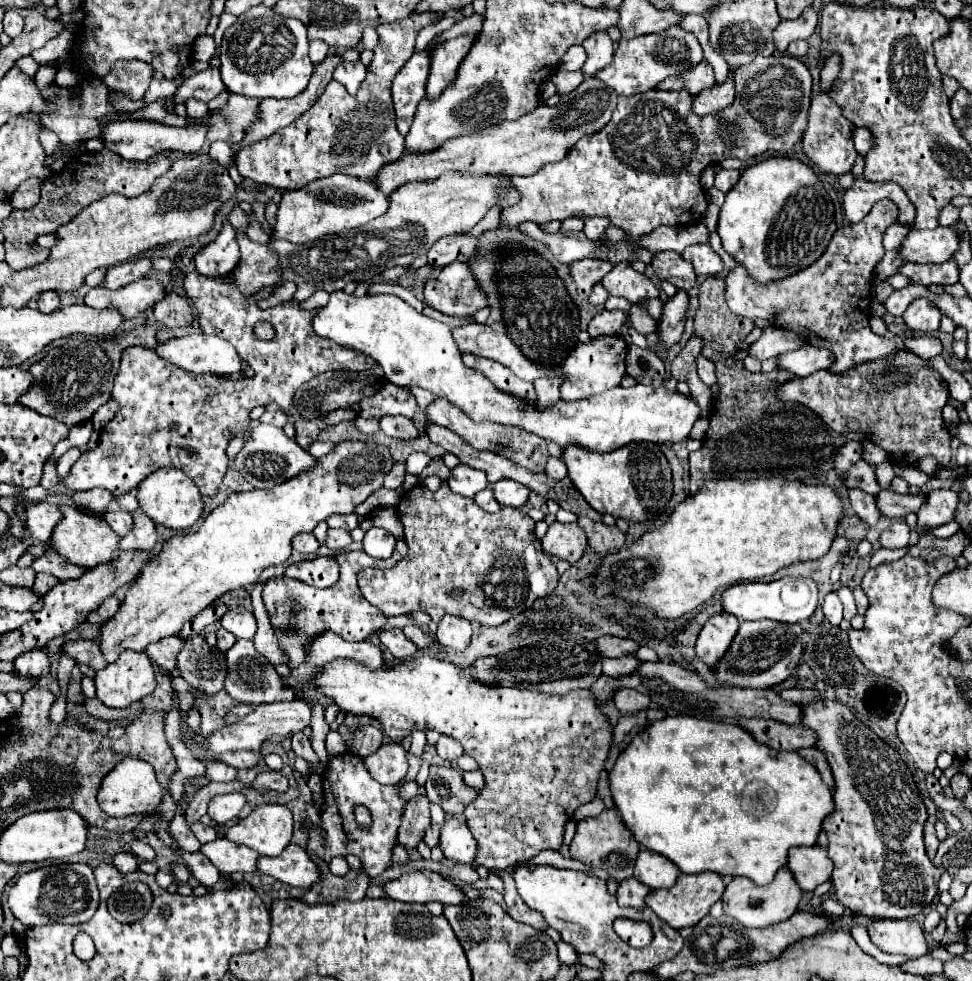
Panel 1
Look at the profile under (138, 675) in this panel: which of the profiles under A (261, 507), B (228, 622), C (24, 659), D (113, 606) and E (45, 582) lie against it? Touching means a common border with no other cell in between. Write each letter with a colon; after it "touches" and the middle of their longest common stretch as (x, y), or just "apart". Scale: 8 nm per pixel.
A: touches (122, 651)
B: apart
C: apart
D: apart
E: apart

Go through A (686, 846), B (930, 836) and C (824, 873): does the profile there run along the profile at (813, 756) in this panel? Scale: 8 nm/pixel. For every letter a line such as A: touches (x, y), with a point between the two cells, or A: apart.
A: touches (816, 770)
B: apart
C: apart

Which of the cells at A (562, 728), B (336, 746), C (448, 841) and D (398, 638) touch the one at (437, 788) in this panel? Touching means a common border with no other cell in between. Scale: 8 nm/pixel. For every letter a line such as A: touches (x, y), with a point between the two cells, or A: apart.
A: touches (470, 803)
B: apart
C: touches (454, 816)
D: apart

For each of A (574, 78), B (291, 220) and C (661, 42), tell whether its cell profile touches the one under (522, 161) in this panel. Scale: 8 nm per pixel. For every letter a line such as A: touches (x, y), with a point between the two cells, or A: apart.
A: touches (575, 88)
B: touches (378, 190)
C: touches (606, 85)

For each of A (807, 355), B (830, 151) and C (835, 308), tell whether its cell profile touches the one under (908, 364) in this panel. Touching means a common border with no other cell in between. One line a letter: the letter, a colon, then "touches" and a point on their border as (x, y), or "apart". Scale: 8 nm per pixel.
A: touches (811, 374)
B: apart
C: touches (861, 362)

